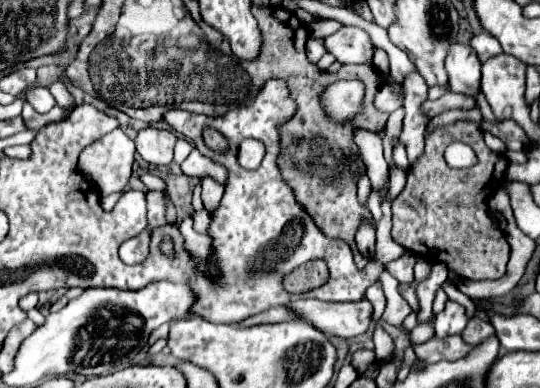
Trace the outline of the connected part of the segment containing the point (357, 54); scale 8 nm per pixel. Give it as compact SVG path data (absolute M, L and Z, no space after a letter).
M344 26L336 34L328 36L324 42L326 42L326 50L332 52L336 60L342 64L372 62L374 44L370 36L360 28Z

